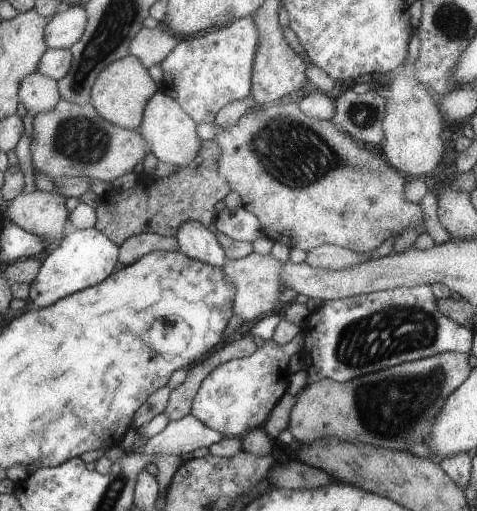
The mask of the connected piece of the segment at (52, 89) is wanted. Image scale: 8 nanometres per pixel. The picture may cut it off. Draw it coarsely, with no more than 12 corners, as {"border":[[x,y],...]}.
{"border":[[38,71],[21,79],[23,107],[55,109],[62,99],[57,81]]}

